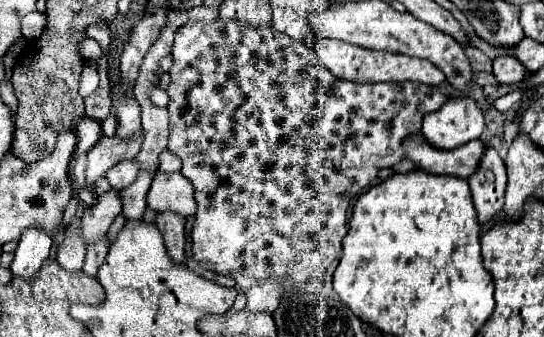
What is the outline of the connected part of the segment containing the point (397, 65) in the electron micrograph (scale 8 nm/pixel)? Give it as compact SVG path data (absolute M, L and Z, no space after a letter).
M317 40L313 46L321 64L333 72L341 80L351 80L359 84L375 84L375 82L401 82L401 80L415 80L429 86L437 86L445 80L445 74L423 58L413 58L405 54L393 54L387 50L369 50L341 40Z

